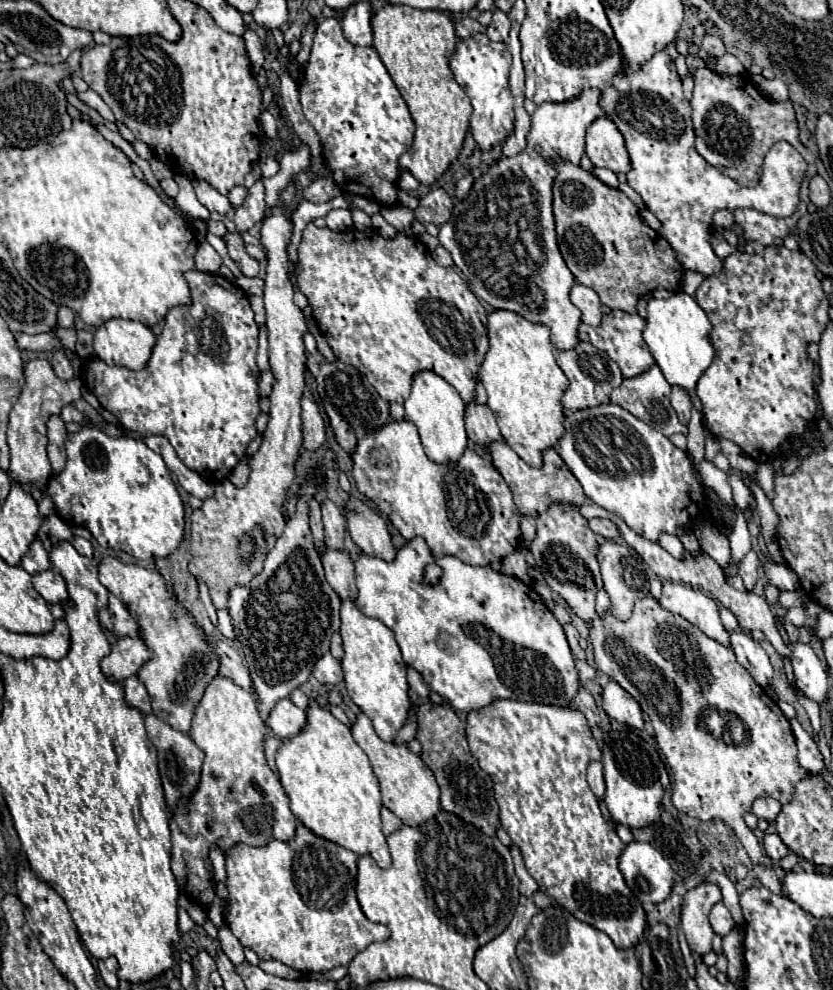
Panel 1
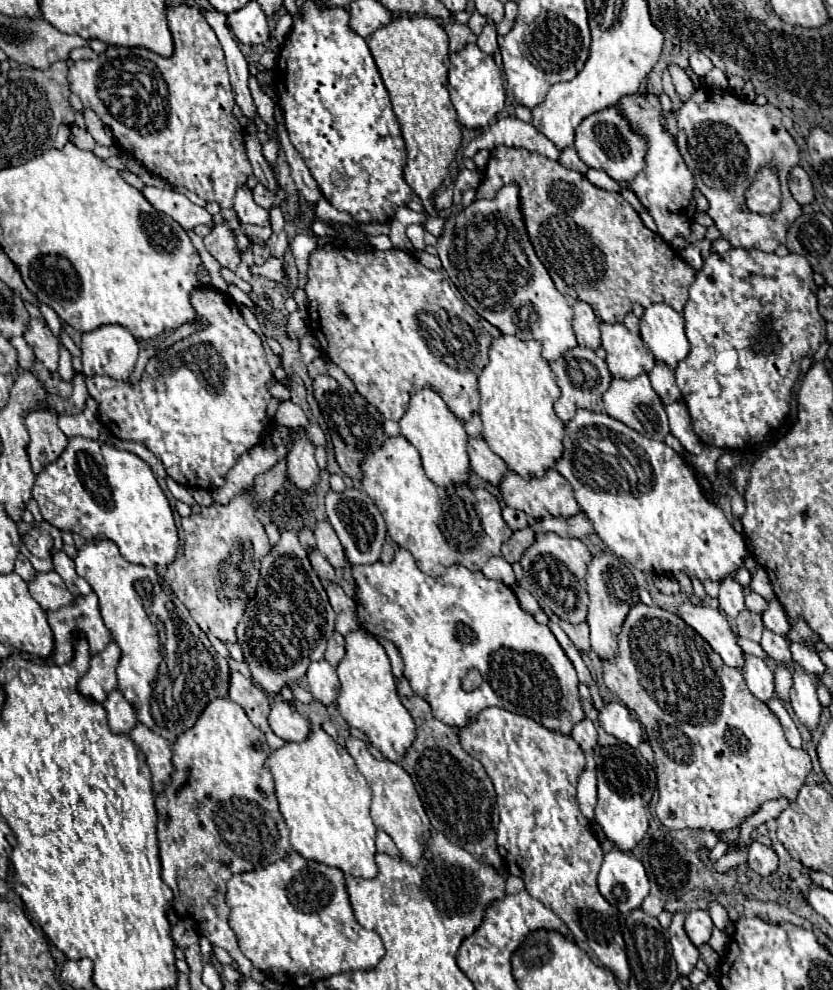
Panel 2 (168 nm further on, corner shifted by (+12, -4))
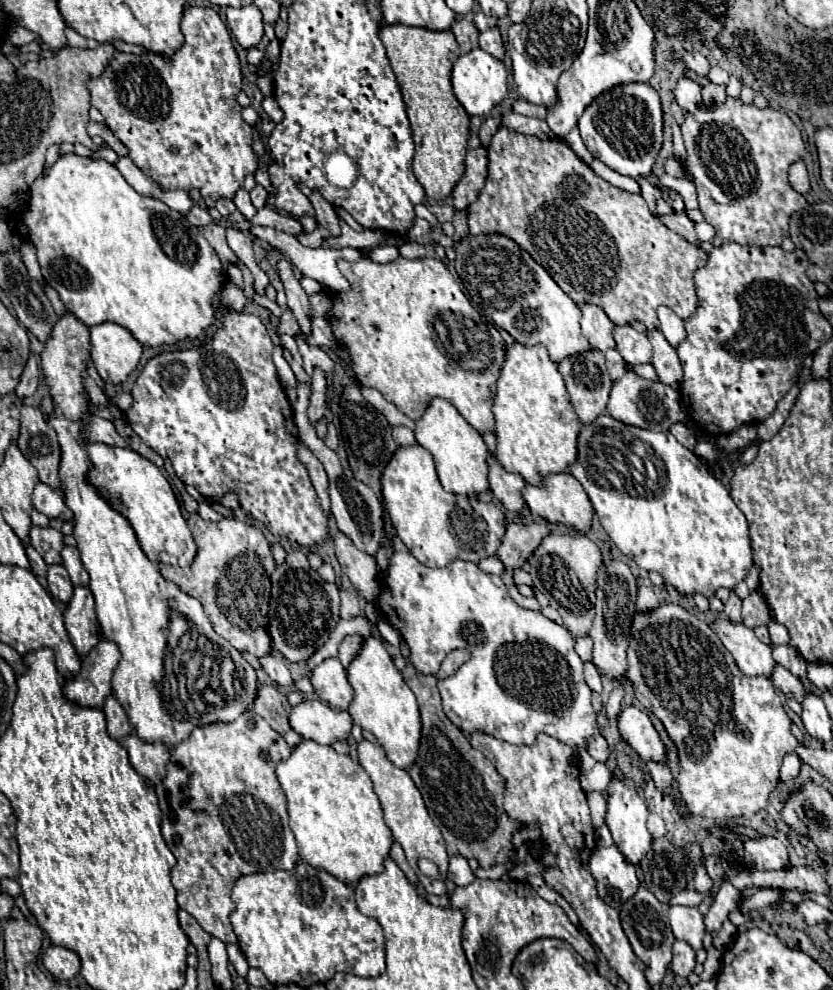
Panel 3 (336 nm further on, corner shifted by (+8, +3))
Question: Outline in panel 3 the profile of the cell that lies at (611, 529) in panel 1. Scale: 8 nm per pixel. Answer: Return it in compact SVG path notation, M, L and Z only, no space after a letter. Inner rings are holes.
M542 522L508 524L504 542L502 542L502 546L498 548L498 554L496 554L496 558L504 564L500 578L506 586L514 584L512 572L516 568L520 568L530 558L530 554L540 546L544 536L548 536L548 528Z

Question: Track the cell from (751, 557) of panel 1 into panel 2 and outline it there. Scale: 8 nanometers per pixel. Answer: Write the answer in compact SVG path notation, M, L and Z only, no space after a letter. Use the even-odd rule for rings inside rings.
M722 583L718 599L720 599L720 609L728 617L736 617L744 609L744 589L738 583Z

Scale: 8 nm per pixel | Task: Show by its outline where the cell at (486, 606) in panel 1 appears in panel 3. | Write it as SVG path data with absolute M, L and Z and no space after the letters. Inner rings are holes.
M394 552L380 588L382 592L376 598L378 614L408 642L410 660L418 672L436 676L448 652L456 648L470 652L470 660L454 676L438 682L442 710L462 732L484 732L508 744L524 746L532 746L538 734L548 734L576 752L586 748L586 742L598 732L596 712L590 704L592 690L584 682L584 662L574 650L572 634L544 614L518 606L500 576L486 574L478 564L464 560L454 560L444 568L428 568L410 552Z

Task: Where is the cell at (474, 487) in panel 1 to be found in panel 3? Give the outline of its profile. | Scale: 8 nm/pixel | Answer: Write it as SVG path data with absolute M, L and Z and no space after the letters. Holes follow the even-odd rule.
M418 444L398 448L390 458L382 472L382 496L396 534L412 556L430 568L448 566L456 558L478 562L494 556L504 538L504 514L494 504L484 502L474 504L474 508L466 502L462 506L460 496L444 492L434 470L432 454Z

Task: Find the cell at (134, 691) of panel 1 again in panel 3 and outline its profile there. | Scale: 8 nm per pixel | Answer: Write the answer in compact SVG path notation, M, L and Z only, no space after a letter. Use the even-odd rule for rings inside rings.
M110 694L104 702L104 708L102 708L104 716L106 716L106 724L108 724L108 734L114 738L114 740L122 740L124 736L128 736L132 732L132 726L128 722L128 716L126 712L122 710L122 706L116 702L116 698Z

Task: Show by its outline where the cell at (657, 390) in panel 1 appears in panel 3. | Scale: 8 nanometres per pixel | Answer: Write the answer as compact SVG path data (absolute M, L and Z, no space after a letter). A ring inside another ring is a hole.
M628 370L612 386L610 400L608 400L608 412L610 412L612 418L616 418L624 424L632 424L632 426L646 428L646 430L660 430L660 432L666 432L672 424L686 420L686 412L684 412L678 390L674 390L672 386L662 384L660 380L640 378L632 370Z

